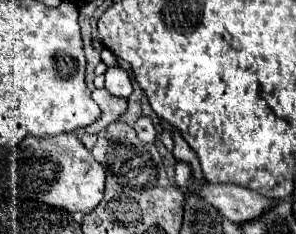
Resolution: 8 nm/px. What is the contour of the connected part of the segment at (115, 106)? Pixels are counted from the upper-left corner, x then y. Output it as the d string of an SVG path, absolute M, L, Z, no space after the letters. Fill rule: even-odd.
M106 88L94 90L94 102L100 106L102 114L100 114L100 118L94 124L90 124L88 128L84 128L86 132L92 132L92 134L102 132L108 124L116 122L126 112L126 108L128 108L128 100L112 96Z

